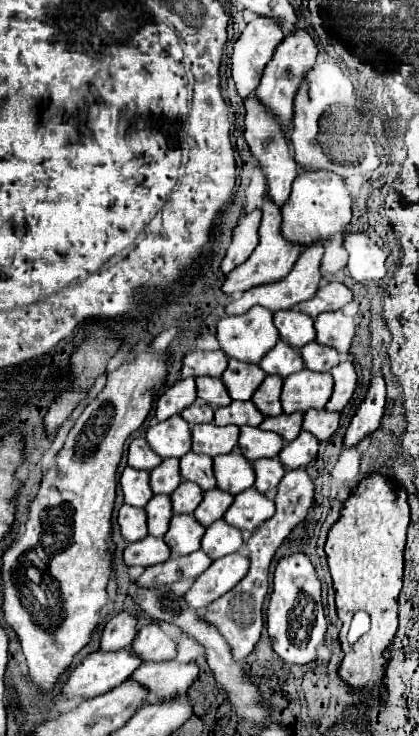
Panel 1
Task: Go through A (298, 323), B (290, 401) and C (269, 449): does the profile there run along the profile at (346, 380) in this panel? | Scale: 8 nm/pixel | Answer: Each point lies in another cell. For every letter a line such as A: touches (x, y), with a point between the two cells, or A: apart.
A: apart
B: touches (332, 388)
C: apart

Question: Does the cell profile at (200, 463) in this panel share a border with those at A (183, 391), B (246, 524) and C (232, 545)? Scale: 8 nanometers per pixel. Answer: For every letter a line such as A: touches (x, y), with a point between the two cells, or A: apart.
A: apart
B: apart
C: apart

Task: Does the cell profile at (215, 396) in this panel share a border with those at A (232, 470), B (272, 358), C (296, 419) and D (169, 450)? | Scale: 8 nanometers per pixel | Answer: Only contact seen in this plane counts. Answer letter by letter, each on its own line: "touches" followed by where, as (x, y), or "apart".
A: apart
B: apart
C: apart
D: apart

